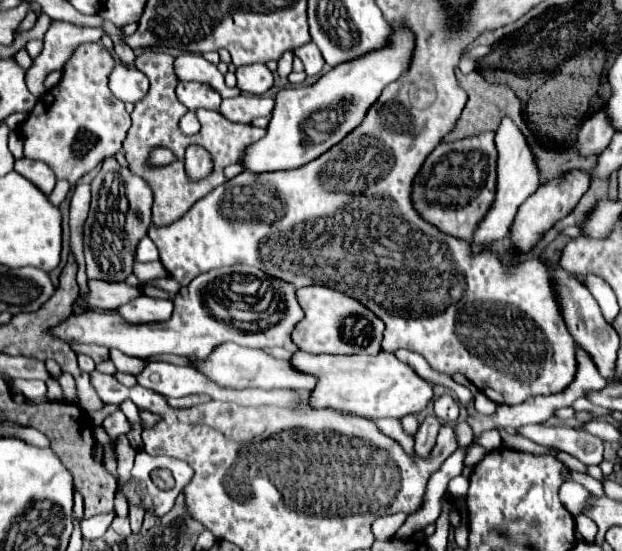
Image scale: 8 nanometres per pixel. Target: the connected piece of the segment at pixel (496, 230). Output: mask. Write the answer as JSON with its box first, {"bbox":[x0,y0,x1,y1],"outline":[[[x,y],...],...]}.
{"bbox":[471,118,541,250],"outline":[[[511,118],[501,120],[501,126],[499,126],[497,136],[495,136],[495,144],[497,144],[497,152],[499,152],[499,160],[497,160],[497,196],[495,196],[495,202],[493,202],[491,210],[487,212],[487,216],[483,218],[483,222],[475,230],[475,236],[471,240],[473,250],[479,250],[481,246],[489,246],[491,242],[507,236],[507,232],[511,228],[511,222],[517,214],[517,208],[541,186],[541,172],[539,172],[535,154],[529,148],[523,132],[517,128],[517,124]]]}

